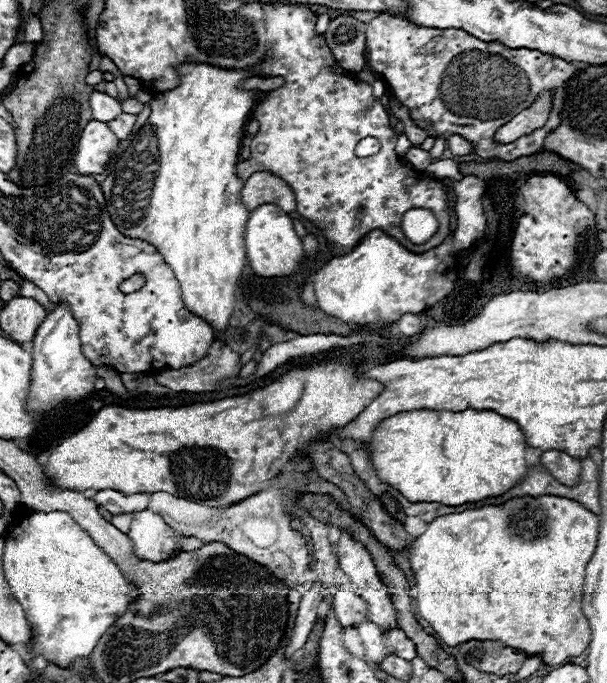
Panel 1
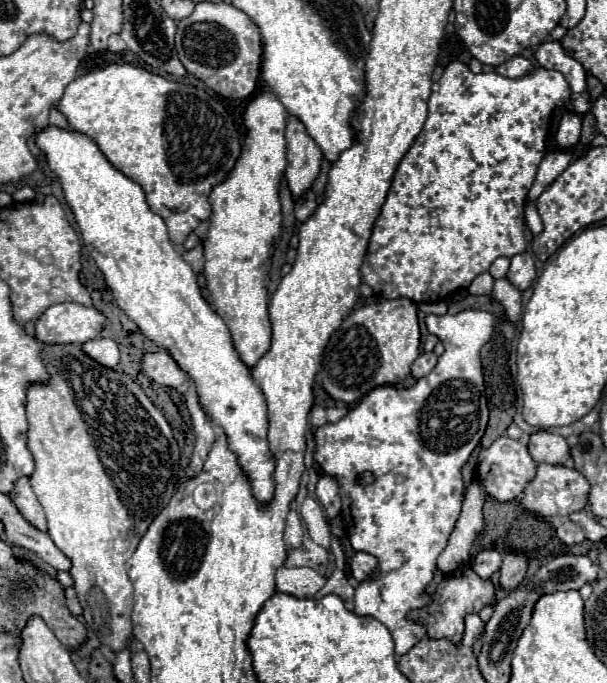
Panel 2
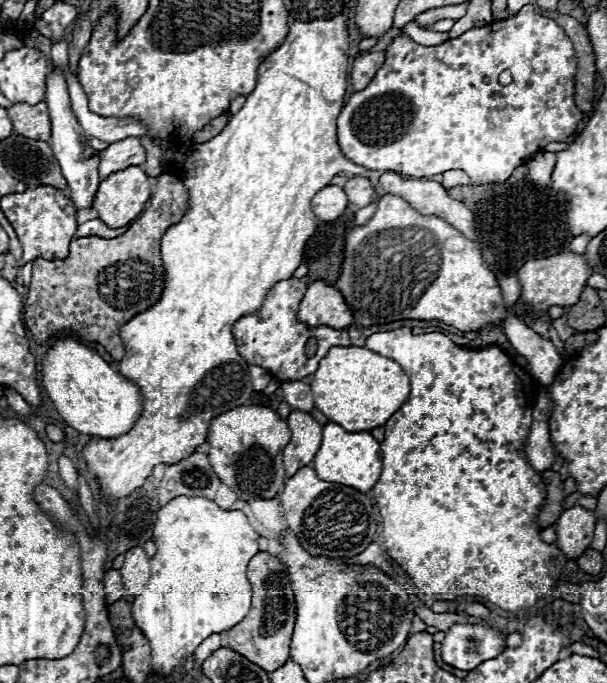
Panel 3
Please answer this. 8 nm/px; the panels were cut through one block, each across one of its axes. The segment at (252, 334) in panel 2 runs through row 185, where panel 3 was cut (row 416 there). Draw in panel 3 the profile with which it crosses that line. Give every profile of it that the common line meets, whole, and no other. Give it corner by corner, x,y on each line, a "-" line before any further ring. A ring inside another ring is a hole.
238,406
210,422
210,464
218,478
240,500
274,498
284,482
282,448
290,442
290,428
274,410
264,406

